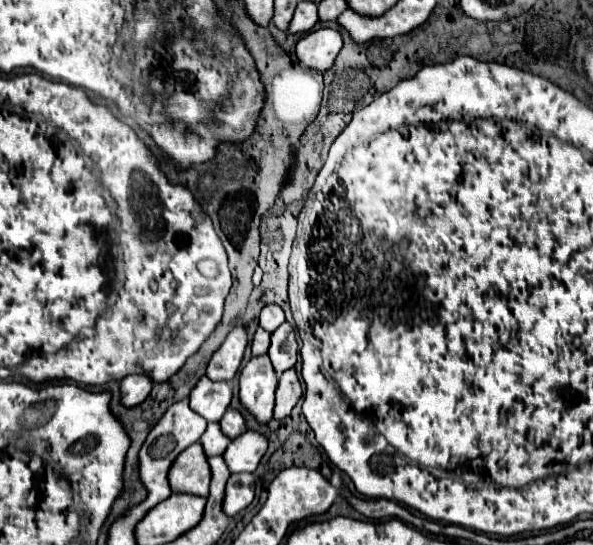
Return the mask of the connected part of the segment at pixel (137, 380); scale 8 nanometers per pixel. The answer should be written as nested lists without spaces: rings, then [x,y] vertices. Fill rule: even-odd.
[[[131,374],[121,380],[121,394],[125,406],[137,406],[141,404],[153,390],[155,382],[149,378],[149,374]]]

